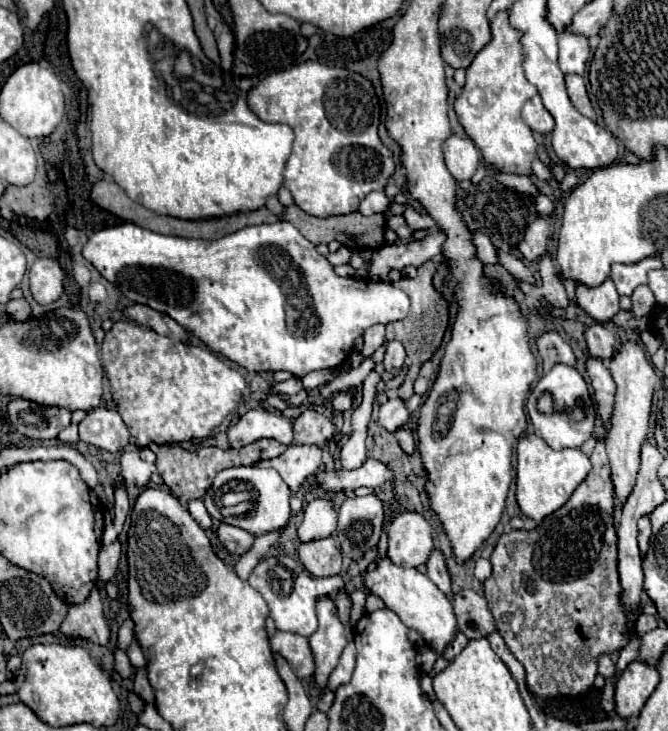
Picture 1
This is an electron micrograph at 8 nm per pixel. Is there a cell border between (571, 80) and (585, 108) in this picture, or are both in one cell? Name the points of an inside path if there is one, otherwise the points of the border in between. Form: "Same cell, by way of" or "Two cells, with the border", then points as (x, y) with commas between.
Same cell, by way of (577, 94)

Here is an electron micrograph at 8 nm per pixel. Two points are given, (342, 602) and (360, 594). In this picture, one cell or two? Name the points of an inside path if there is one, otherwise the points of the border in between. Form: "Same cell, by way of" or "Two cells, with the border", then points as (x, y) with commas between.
Two cells, with the border (349, 596), (350, 600), (352, 600), (352, 613), (350, 614), (350, 622), (352, 623), (353, 627)

